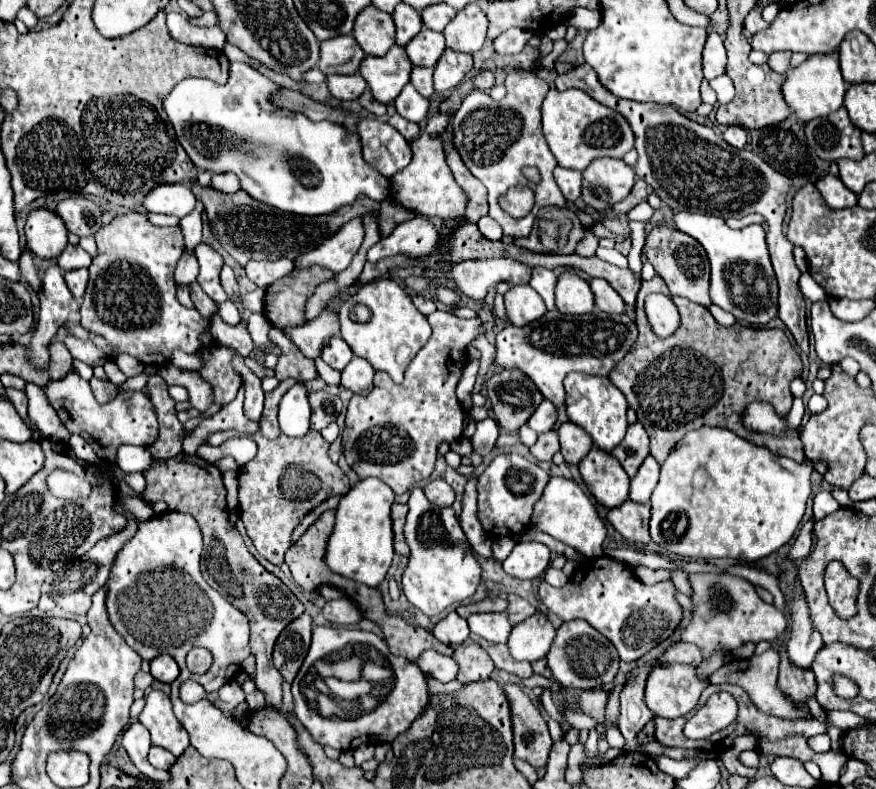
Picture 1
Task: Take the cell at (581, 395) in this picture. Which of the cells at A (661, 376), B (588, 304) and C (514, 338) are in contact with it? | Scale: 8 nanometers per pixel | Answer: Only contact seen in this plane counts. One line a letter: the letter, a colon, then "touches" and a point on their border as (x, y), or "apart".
A: touches (619, 390)
B: apart
C: touches (581, 372)

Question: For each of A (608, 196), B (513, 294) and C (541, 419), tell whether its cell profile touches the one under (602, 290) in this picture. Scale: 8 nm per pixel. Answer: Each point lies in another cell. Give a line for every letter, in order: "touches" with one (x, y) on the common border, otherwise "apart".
A: apart
B: apart
C: apart

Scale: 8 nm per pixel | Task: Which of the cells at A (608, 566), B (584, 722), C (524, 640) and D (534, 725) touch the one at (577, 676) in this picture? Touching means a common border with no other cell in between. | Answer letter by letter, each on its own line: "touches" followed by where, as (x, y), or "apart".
A: touches (600, 633)
B: apart
C: touches (551, 643)
D: apart

